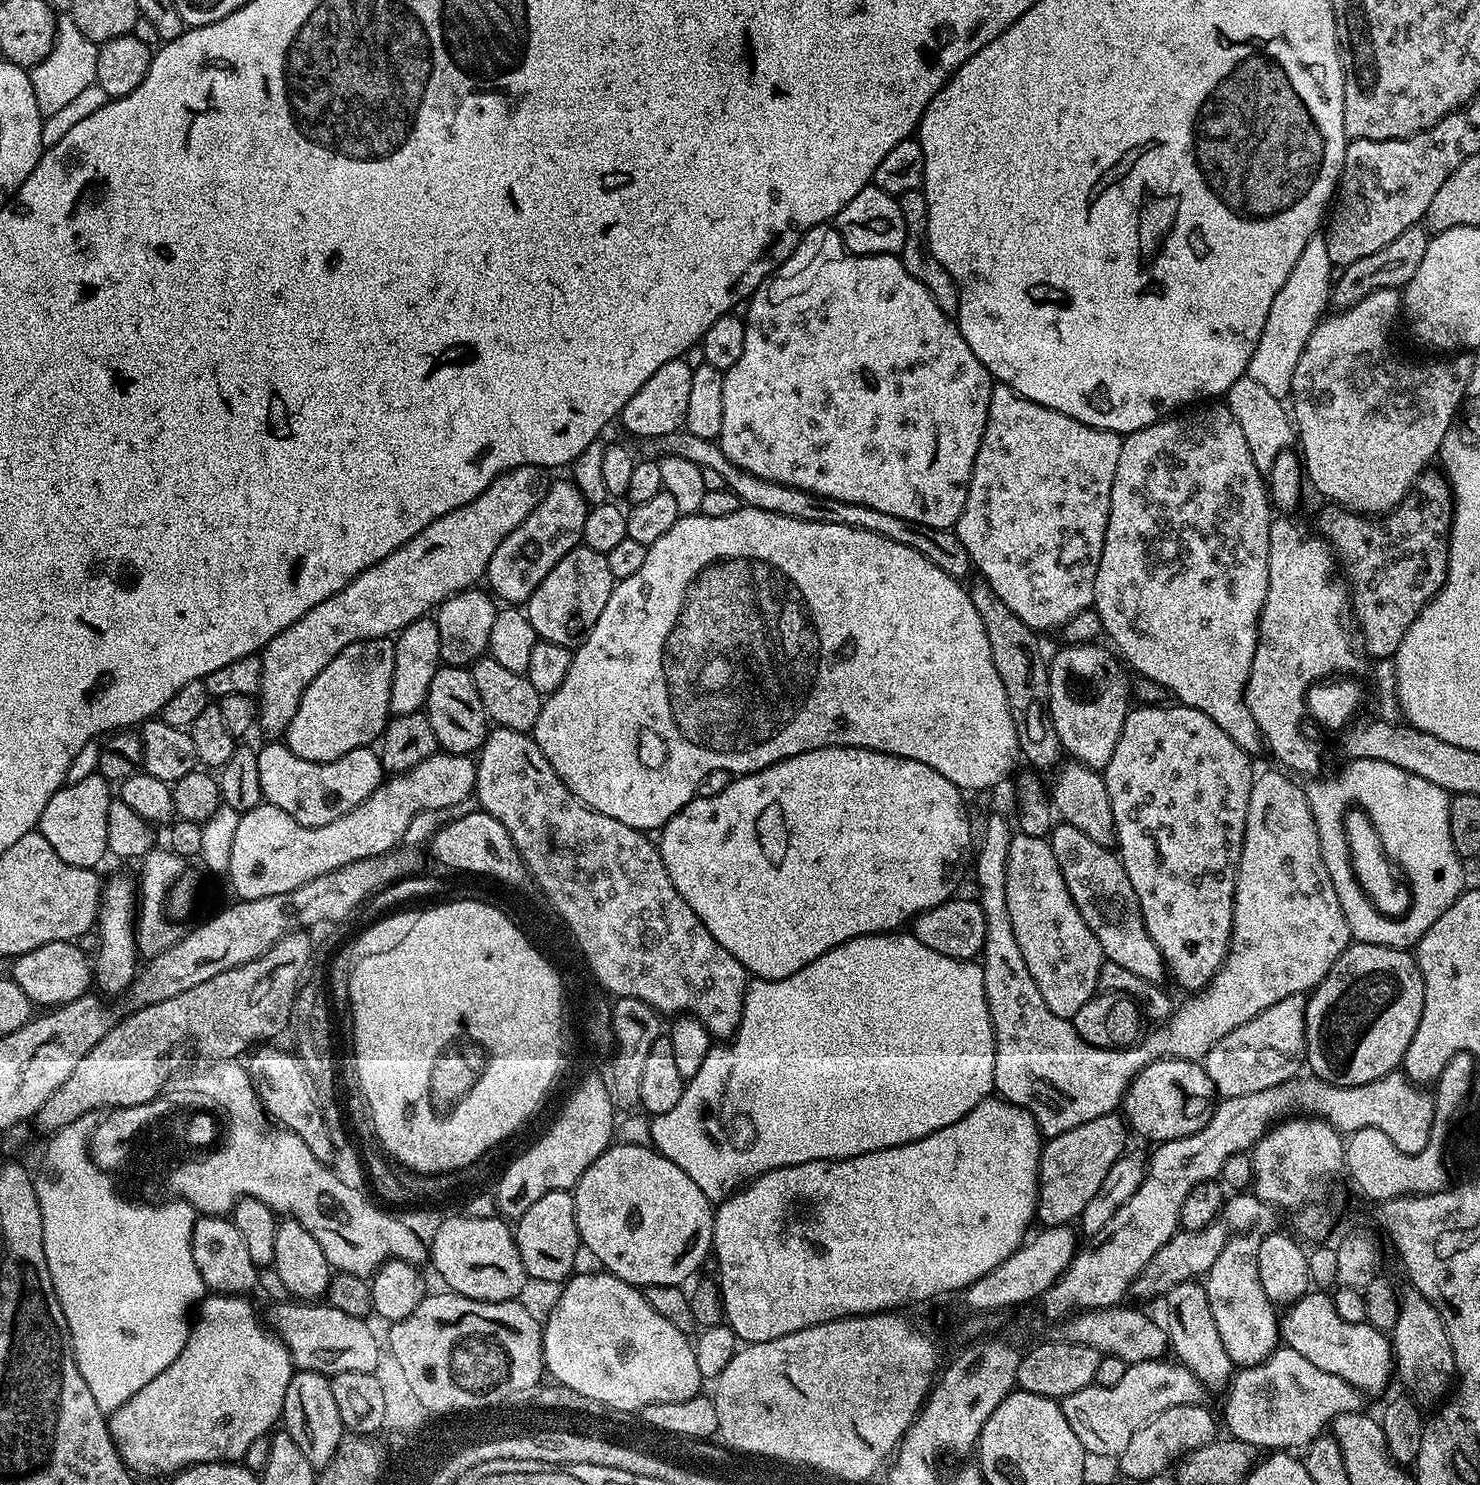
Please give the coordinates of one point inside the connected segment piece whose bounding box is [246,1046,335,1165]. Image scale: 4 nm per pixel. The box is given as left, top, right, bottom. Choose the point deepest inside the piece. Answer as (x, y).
(286, 1093)

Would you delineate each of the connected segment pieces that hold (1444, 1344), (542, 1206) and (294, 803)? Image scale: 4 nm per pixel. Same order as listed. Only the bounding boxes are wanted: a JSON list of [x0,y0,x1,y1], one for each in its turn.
[[1390,1290,1456,1406],[514,1192,582,1285],[257,742,386,828]]

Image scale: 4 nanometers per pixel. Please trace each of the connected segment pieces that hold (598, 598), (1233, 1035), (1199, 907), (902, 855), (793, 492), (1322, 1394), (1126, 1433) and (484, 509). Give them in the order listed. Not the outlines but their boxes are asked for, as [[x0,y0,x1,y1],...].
[[526,546,614,649],[1204,992,1308,1097],[1102,706,1254,990],[658,748,973,980],[650,430,970,578],[1222,1346,1362,1450],[1059,1358,1206,1457],[258,464,550,738]]

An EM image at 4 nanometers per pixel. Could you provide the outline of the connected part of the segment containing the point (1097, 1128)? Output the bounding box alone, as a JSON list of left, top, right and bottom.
[1036,1114,1130,1228]

